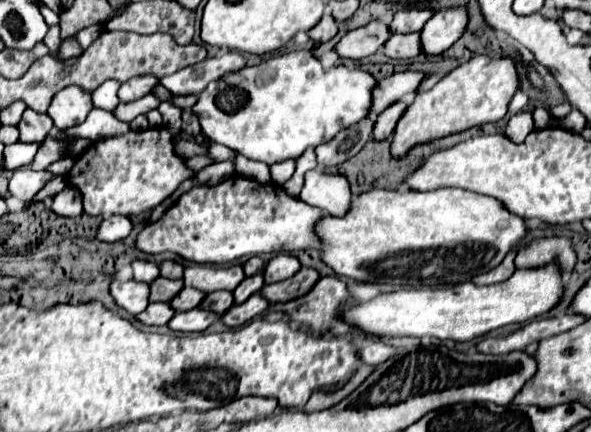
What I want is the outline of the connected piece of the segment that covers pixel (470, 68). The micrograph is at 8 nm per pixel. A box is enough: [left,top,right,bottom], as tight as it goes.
[391,55,519,157]

